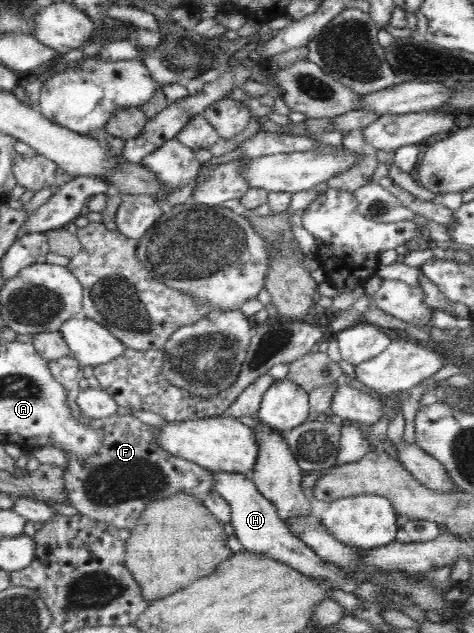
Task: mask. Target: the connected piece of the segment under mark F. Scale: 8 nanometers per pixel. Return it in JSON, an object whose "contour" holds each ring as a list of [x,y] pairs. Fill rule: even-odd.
{"contour":[[[73,356],[48,360],[53,378],[67,391],[67,403],[71,417],[79,424],[85,424],[103,434],[103,445],[97,455],[83,458],[82,461],[72,455],[66,455],[67,466],[64,469],[64,488],[69,506],[73,506],[80,515],[97,522],[106,522],[119,529],[135,527],[145,507],[153,501],[169,497],[175,492],[185,492],[204,500],[207,492],[214,489],[212,471],[185,458],[175,457],[165,452],[158,443],[160,435],[156,427],[139,421],[132,415],[113,415],[104,421],[94,421],[81,414],[77,406],[77,397],[81,389],[79,381],[84,378],[84,366]]]}

